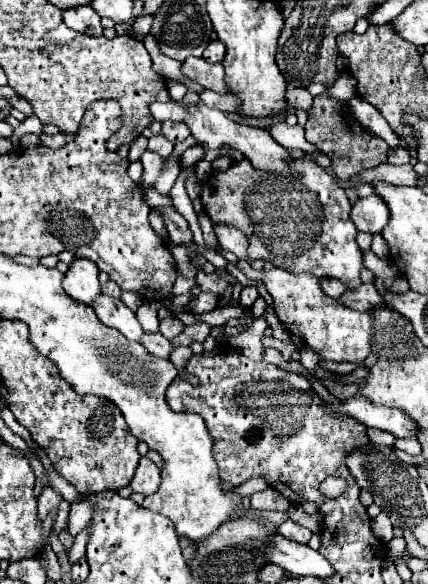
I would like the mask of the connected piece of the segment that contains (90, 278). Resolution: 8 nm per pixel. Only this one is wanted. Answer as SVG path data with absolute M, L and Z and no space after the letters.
M76 259L66 277L64 277L64 291L78 303L92 305L94 299L102 293L98 281L98 267L94 267L88 259Z

